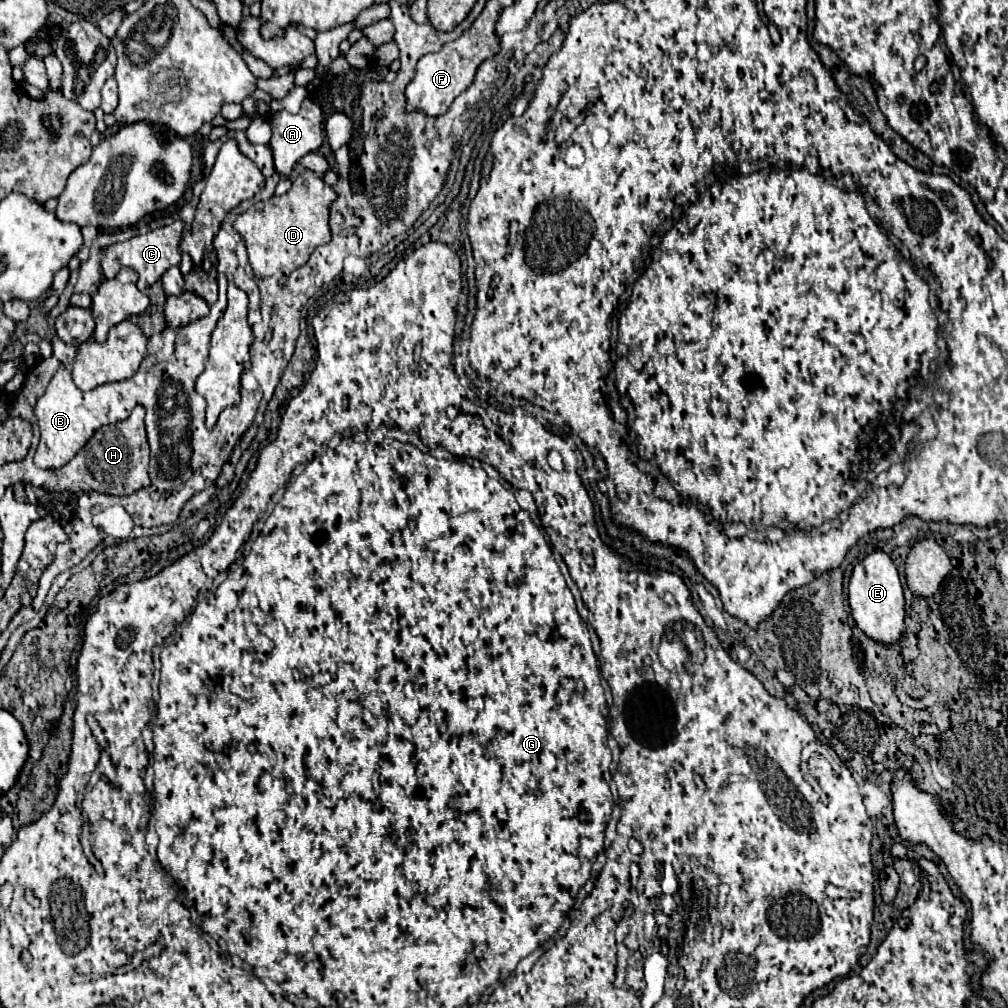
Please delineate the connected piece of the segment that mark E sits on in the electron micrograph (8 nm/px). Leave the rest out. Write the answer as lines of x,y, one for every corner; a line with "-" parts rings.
876,550
868,554
852,572
850,586
848,586
848,598
852,608
852,618
856,626
874,642
882,646
894,646
898,644
906,634
904,624
904,594
902,584
898,578
898,570
892,564
890,556

